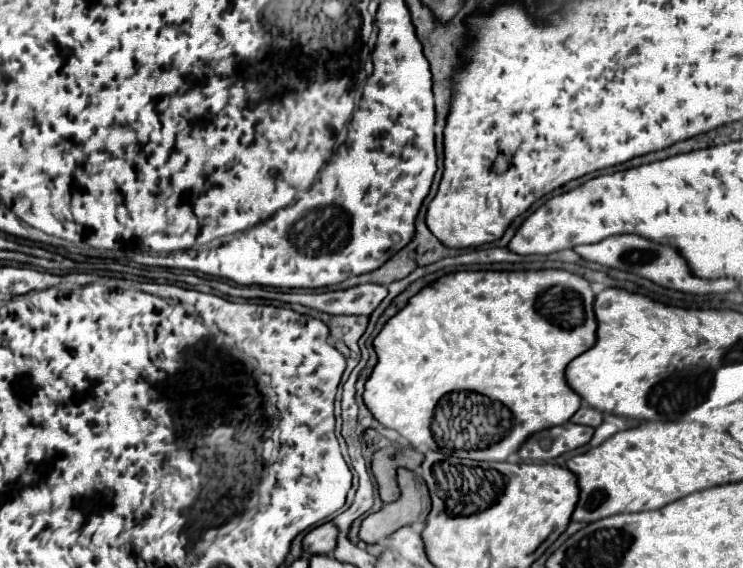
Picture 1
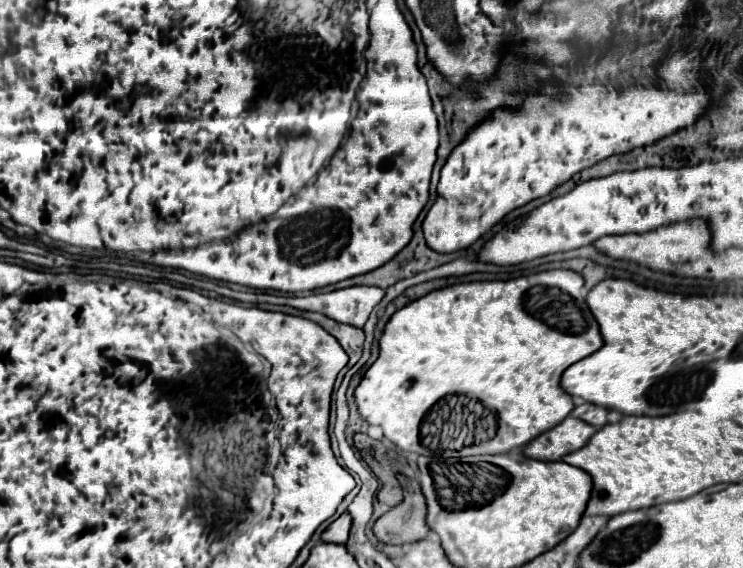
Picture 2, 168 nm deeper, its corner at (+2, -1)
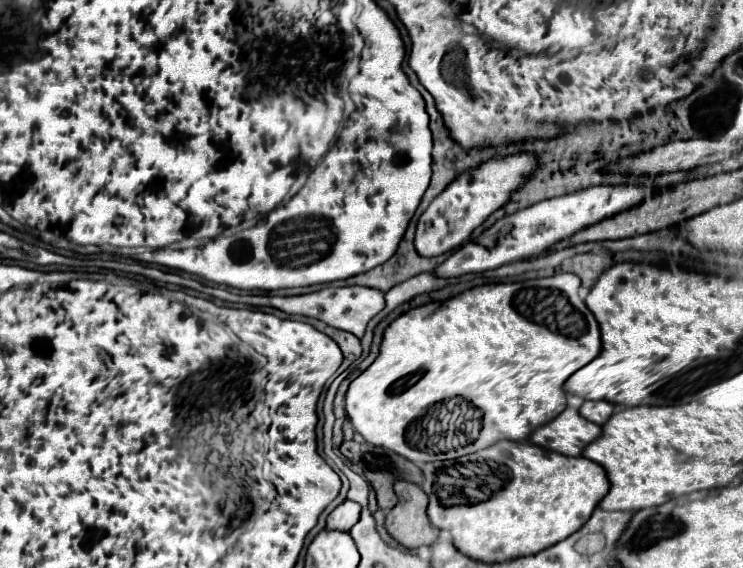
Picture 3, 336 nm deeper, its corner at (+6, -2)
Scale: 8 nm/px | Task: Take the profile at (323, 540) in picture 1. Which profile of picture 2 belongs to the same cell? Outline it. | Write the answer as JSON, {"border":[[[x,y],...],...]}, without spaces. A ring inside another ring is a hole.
{"border":[[[344,512],[340,518],[336,518],[324,532],[322,532],[322,542],[328,544],[344,544],[348,540],[352,518]]]}

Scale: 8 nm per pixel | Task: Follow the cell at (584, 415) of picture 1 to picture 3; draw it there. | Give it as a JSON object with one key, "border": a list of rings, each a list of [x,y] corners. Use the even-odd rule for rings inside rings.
{"border":[[[584,401],[584,405],[580,407],[580,415],[596,421],[598,425],[604,425],[608,421],[608,417],[614,413],[614,403],[606,403],[606,401]]]}

